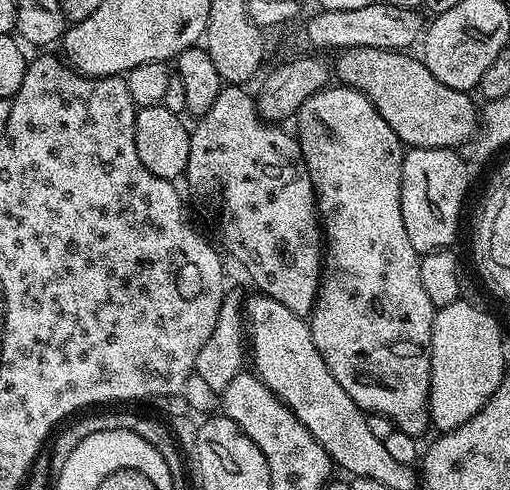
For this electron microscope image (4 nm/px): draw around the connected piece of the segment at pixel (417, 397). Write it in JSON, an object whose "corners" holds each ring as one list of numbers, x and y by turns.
{"corners":[[330,84,315,96,311,96,297,109,295,115,295,137,301,145,313,188,317,192,317,212,323,227,323,265,321,268,321,286,317,289,317,299,313,305,313,313,307,321,311,328,311,336,315,340,315,348,319,348,319,356,323,356,323,364,331,368,331,376,339,380,343,392,359,404,359,408,370,414,382,414,393,421,394,427,414,436,421,436,425,429,430,429,429,420,429,381,431,380,431,336,433,335,433,315,435,308,423,288,423,280,419,280,419,264,421,259,415,248,411,248,411,240,407,240,407,228,403,228,403,212,401,211,401,160,403,144,395,132,391,132,391,124,379,116,375,104,367,100,363,92,353,90,350,86]]}

